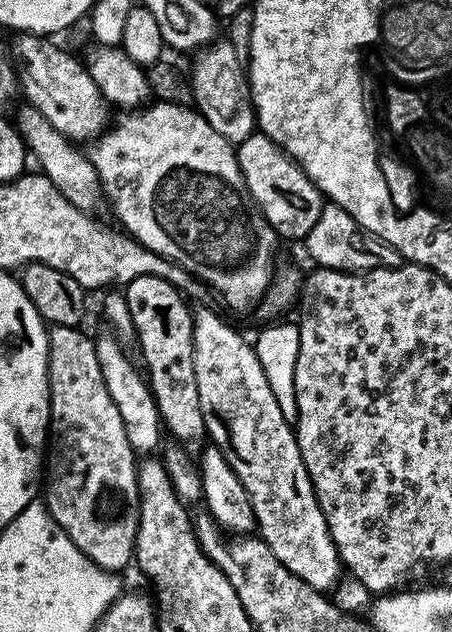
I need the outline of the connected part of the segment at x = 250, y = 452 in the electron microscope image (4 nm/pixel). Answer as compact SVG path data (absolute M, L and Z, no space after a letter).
M210 307L195 308L193 314L194 378L207 434L212 441L214 437L213 444L222 450L232 471L236 471L244 491L248 491L257 536L268 543L268 547L272 547L272 555L276 555L276 559L280 559L280 563L284 563L292 575L300 575L300 579L304 579L304 583L313 589L333 590L343 576L344 566L304 467L295 430L291 422L284 419L284 411L280 411L280 403L276 403L276 395L272 395L272 387L268 387L268 375L264 375L260 359L256 359L253 344L245 341L220 314L206 308Z

